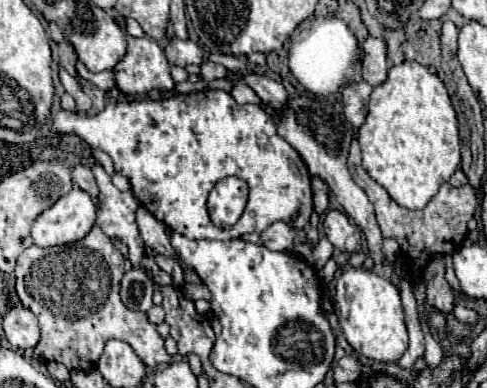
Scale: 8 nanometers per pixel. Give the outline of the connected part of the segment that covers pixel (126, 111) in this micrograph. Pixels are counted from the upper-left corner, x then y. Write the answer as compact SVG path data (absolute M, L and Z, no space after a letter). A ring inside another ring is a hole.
M199 90L193 94L175 94L171 98L163 98L159 102L143 100L143 102L115 102L111 100L103 112L95 116L57 112L53 116L53 130L61 134L79 134L91 148L99 148L107 152L115 164L115 172L123 174L131 182L131 190L137 196L139 204L151 212L157 220L165 222L171 230L197 240L233 240L243 234L263 232L269 224L277 220L293 220L297 230L309 222L309 214L313 210L313 192L311 192L311 176L305 168L305 162L289 142L285 142L277 134L277 126L273 118L259 108L257 104L237 104L229 92L223 90ZM237 176L249 184L249 200L239 222L227 232L209 220L207 212L207 196L213 190L215 182Z

